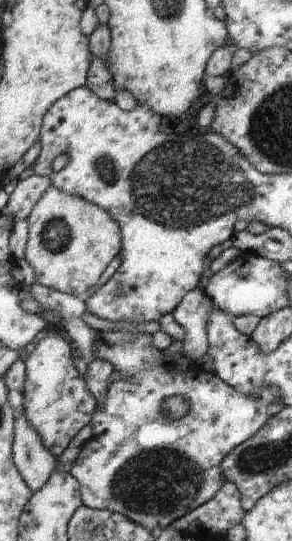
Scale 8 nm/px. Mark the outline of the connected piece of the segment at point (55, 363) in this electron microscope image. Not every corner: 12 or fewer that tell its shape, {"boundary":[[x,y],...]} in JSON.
{"boundary":[[61,329],[25,362],[25,416],[60,457],[97,402]]}

